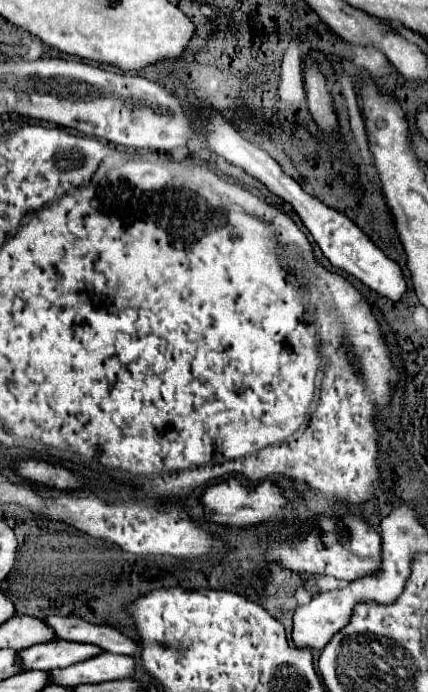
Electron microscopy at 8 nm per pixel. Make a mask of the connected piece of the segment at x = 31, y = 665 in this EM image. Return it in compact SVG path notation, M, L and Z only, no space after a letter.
M47 641L19 651L19 665L23 671L51 671L57 667L69 667L101 653L95 645L81 645L71 641Z

